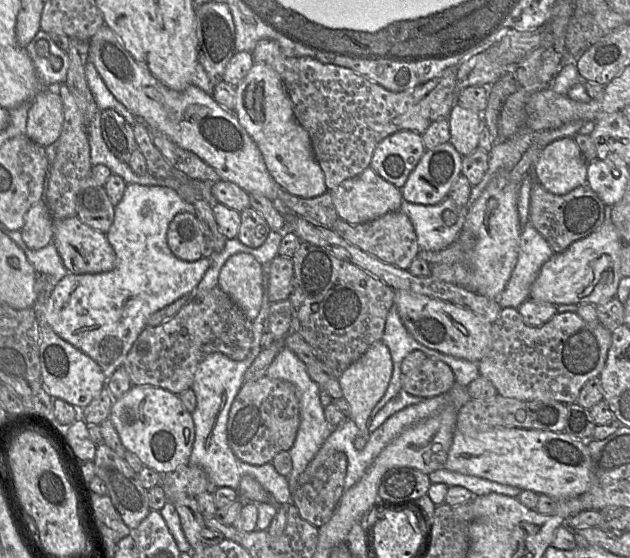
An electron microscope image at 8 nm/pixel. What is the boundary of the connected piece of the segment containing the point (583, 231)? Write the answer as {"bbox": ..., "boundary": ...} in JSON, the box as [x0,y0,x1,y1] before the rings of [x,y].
{"bbox":[529,182,605,253],"boundary":[[[534,182],[530,190],[529,221],[548,242],[554,253],[560,253],[573,242],[583,239],[604,222],[605,204],[587,185],[581,185],[564,195],[547,191],[540,183]]]}

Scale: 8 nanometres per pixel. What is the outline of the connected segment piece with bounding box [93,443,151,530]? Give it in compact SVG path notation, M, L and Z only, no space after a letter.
M105 443L97 445L93 463L95 475L104 482L107 495L123 522L131 530L135 530L151 510L148 505L148 491L142 486L138 473L129 466L124 458L120 457Z

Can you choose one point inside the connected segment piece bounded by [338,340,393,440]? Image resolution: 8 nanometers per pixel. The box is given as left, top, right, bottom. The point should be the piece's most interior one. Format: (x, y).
(363, 383)

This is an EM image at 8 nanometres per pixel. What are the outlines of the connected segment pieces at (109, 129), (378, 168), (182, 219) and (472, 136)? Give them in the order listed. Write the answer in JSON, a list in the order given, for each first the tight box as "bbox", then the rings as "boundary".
[{"bbox":[101,109,138,163],"boundary":[[[113,109],[101,111],[102,137],[109,150],[122,162],[129,163],[131,155],[138,148],[133,127]]]},{"bbox":[369,130,425,190],"boundary":[[[401,130],[377,144],[369,167],[401,190],[425,151],[422,135]]]},{"bbox":[167,212,205,262],"boundary":[[[179,212],[169,224],[167,243],[171,252],[181,260],[192,262],[202,258],[203,238],[205,235],[195,214]]]},{"bbox":[447,103,484,156],"boundary":[[[455,103],[447,118],[449,142],[461,156],[472,154],[478,148],[480,131],[484,125],[481,113]]]}]

